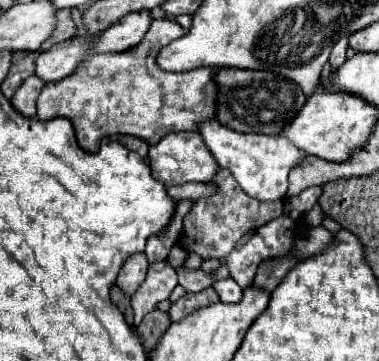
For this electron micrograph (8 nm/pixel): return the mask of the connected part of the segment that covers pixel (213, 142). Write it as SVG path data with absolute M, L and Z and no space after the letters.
M215 119L197 123L197 131L219 167L229 169L247 195L261 201L285 199L289 171L305 157L287 139L281 139L281 135L241 135L237 131L229 131L229 127L221 127Z

